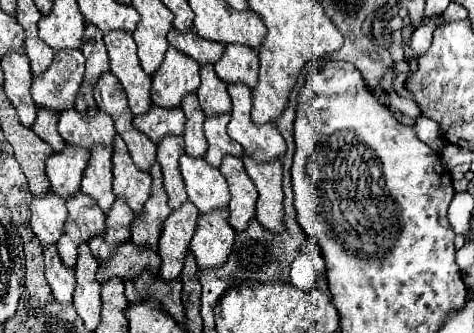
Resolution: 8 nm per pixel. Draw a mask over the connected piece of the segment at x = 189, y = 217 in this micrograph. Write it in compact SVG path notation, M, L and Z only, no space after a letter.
M184 201L180 209L174 209L170 217L164 221L162 235L158 241L158 253L162 257L160 265L160 277L166 281L178 279L182 271L182 261L186 257L190 239L196 229L196 219L200 211L194 203Z

